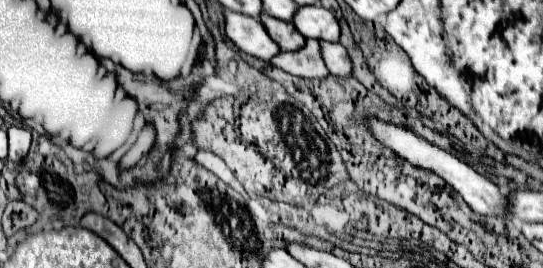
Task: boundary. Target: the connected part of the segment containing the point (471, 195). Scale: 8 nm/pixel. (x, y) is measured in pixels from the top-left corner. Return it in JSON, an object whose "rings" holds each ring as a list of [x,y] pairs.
{"rings":[[[366,115],[364,119],[368,131],[372,133],[372,137],[386,149],[394,151],[400,159],[408,161],[410,165],[418,167],[418,169],[426,169],[430,173],[436,173],[438,177],[442,177],[456,193],[462,195],[462,199],[478,213],[482,215],[506,215],[506,195],[500,193],[500,189],[490,183],[486,177],[482,177],[480,173],[476,173],[468,163],[460,161],[456,155],[440,149],[438,145],[430,143],[428,139],[424,139],[422,135],[414,133],[412,129],[404,127],[404,125],[396,125],[396,123],[390,123],[390,121],[382,121],[378,117],[372,117],[372,115]]]}

